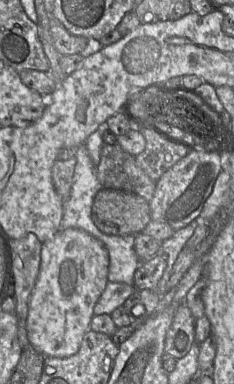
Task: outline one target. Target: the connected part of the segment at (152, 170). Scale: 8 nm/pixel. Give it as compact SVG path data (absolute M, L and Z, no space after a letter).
M131 121L131 126L139 129L146 140L144 151L135 156L136 161L155 182L191 151L185 145L174 143L151 129L143 128L136 122Z

